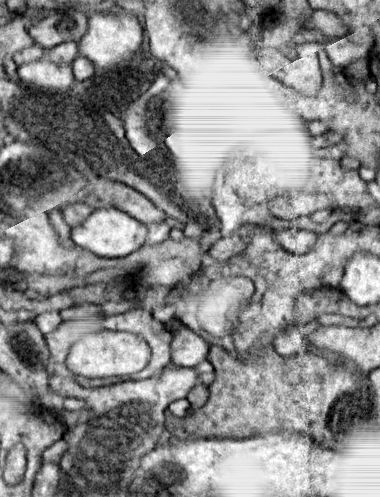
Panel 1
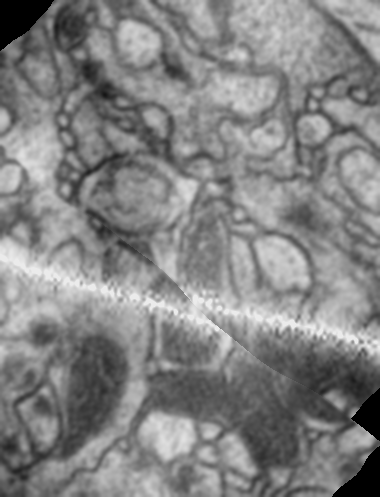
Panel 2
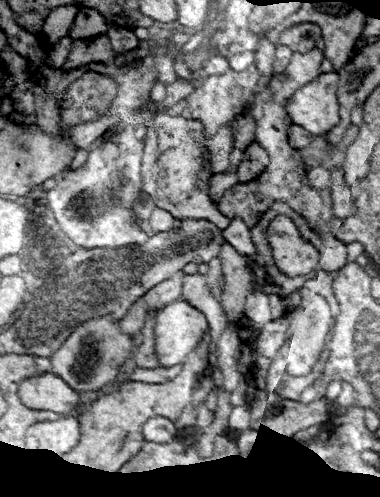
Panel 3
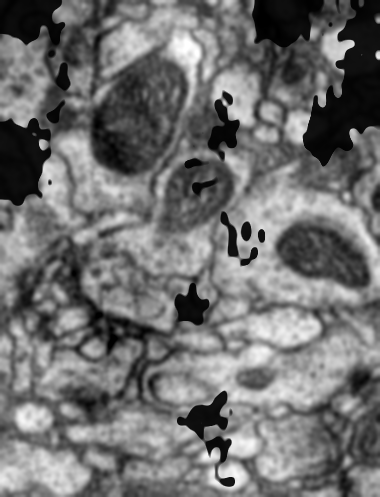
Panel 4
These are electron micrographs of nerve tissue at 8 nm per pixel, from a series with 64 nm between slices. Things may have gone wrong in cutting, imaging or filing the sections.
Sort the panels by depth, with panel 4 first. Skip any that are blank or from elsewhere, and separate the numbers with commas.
4, 2, 1, 3

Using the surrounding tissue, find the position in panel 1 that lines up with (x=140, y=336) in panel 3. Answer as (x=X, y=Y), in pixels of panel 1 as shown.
(x=89, y=199)

